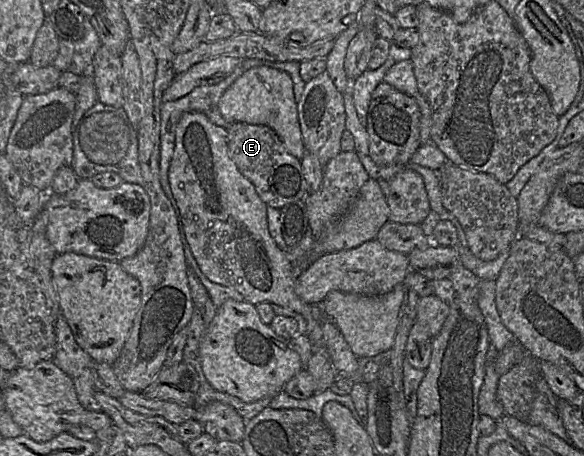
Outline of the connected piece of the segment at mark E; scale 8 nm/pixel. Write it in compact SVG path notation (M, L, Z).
M241 122L231 123L227 130L227 144L230 158L240 173L254 186L260 199L269 207L282 207L304 200L310 193L306 183L301 160L293 156L268 126Z

